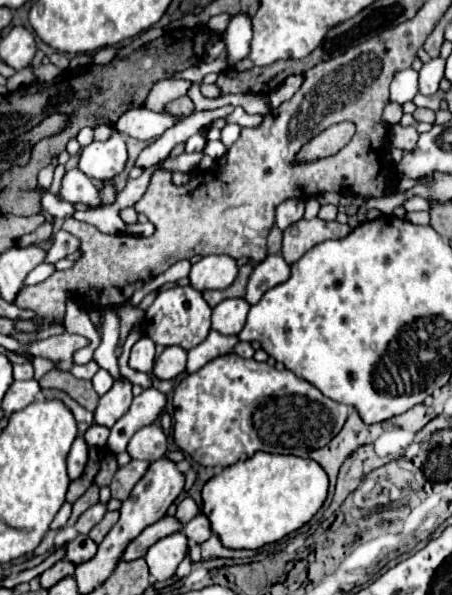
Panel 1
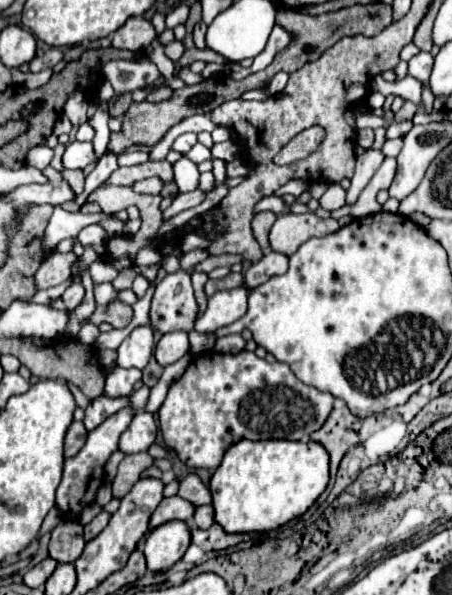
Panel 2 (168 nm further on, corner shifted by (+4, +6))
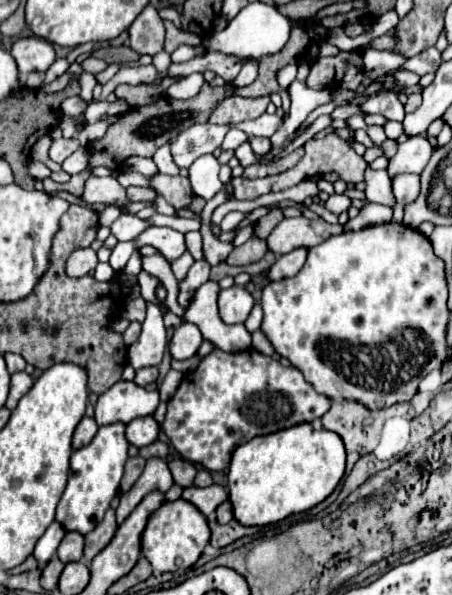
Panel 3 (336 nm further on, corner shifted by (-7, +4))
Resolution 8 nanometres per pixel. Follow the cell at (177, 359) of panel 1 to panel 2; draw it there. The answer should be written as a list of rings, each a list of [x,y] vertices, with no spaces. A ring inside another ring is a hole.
[[[175,330],[169,334],[163,334],[163,338],[157,342],[155,358],[161,366],[177,362],[181,356],[189,352],[189,336],[183,330]]]

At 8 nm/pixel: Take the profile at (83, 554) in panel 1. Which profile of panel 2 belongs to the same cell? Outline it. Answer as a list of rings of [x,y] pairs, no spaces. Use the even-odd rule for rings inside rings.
[[[61,520],[49,542],[49,556],[57,562],[75,562],[85,548],[83,526],[77,520]]]

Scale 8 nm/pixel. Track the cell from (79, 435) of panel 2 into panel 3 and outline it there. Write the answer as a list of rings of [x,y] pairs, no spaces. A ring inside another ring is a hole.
[[[84,416],[80,420],[80,424],[76,426],[76,432],[74,432],[74,438],[72,438],[72,448],[80,450],[80,448],[88,446],[92,442],[92,438],[96,436],[96,432],[98,432],[98,424],[94,422],[94,418]]]

